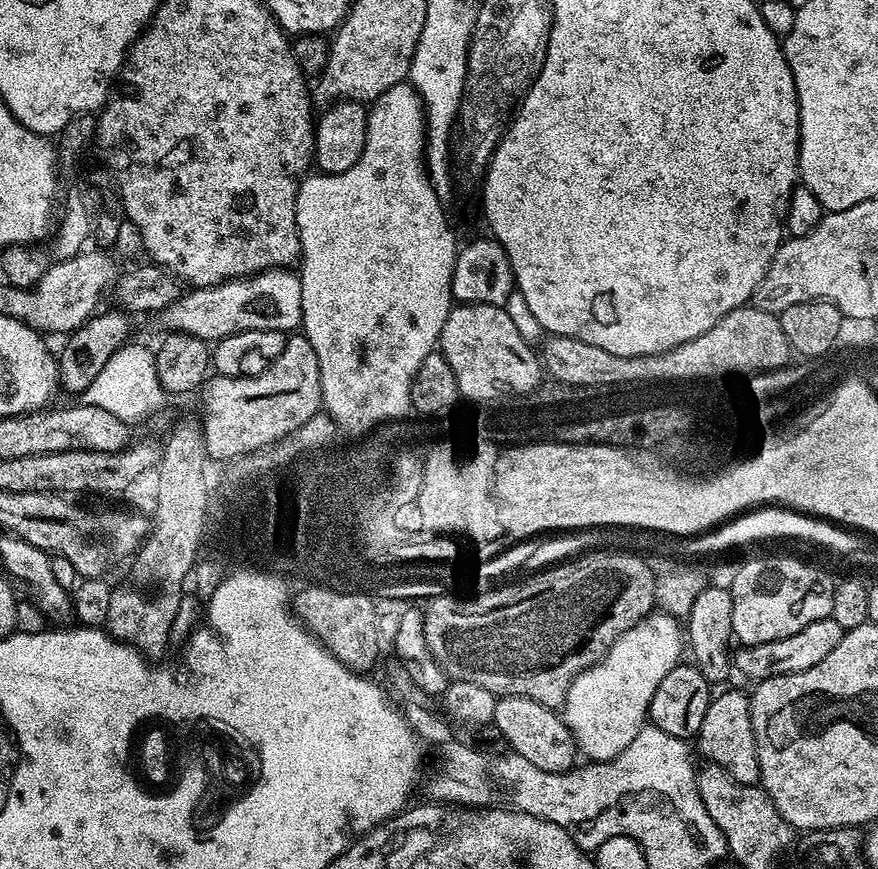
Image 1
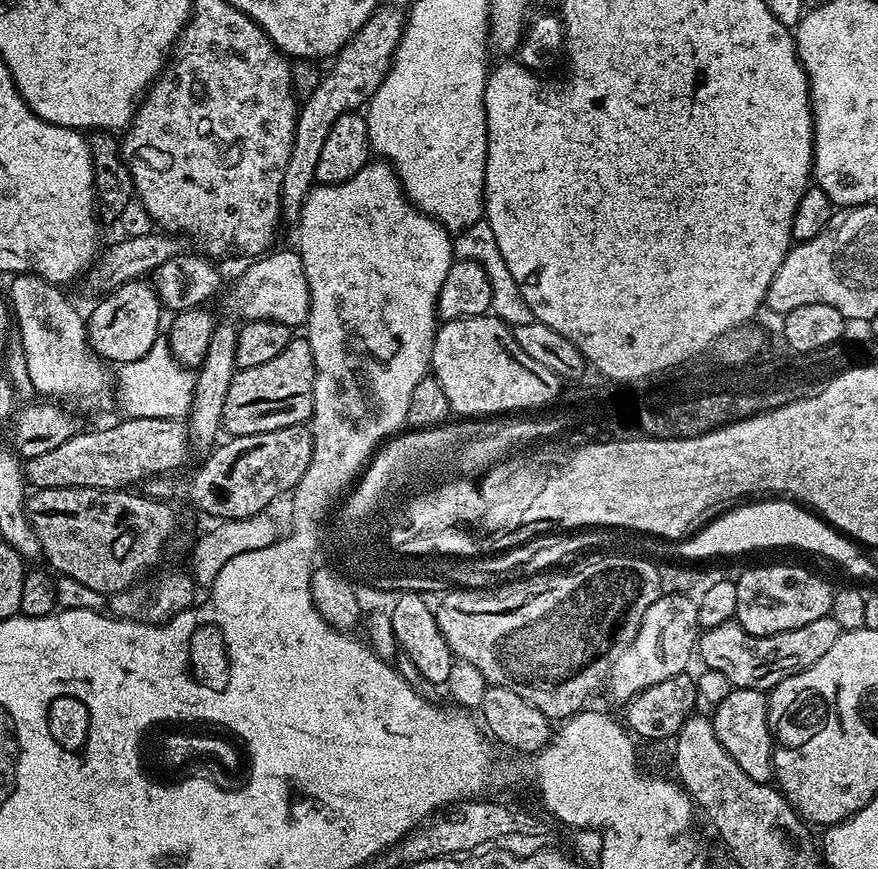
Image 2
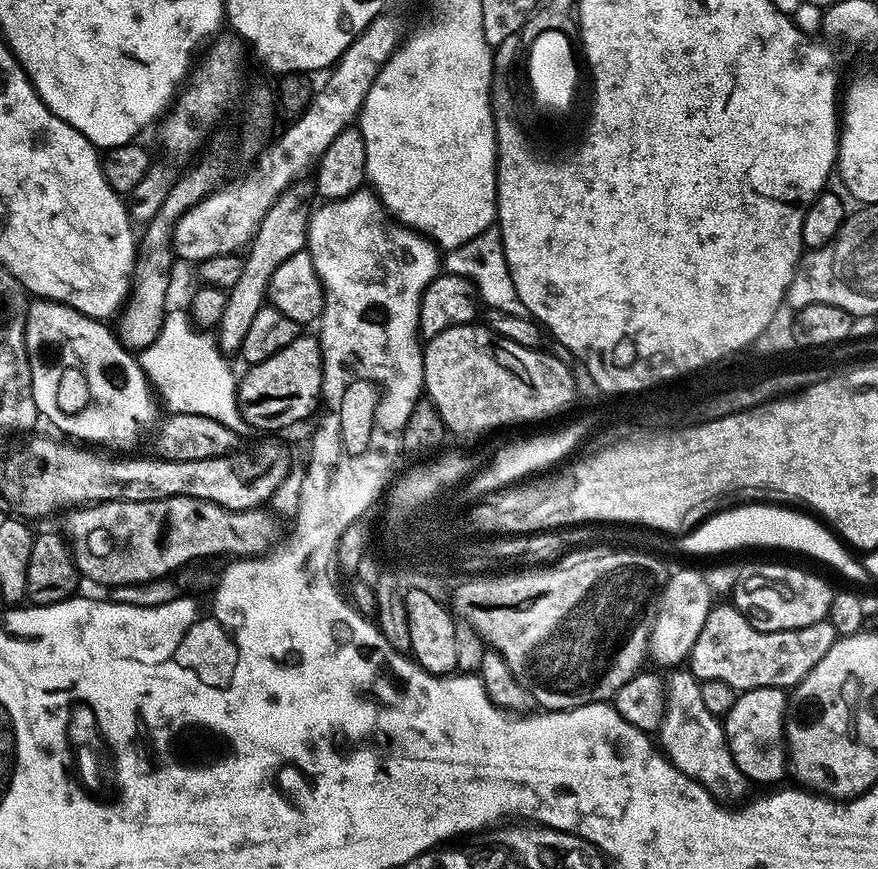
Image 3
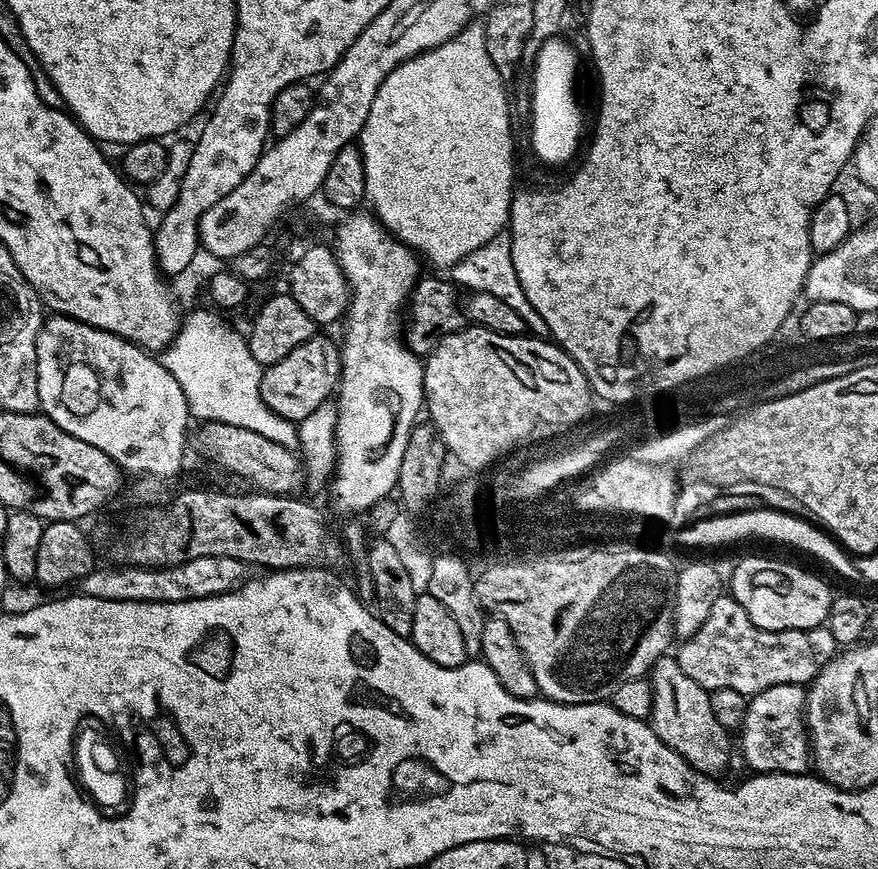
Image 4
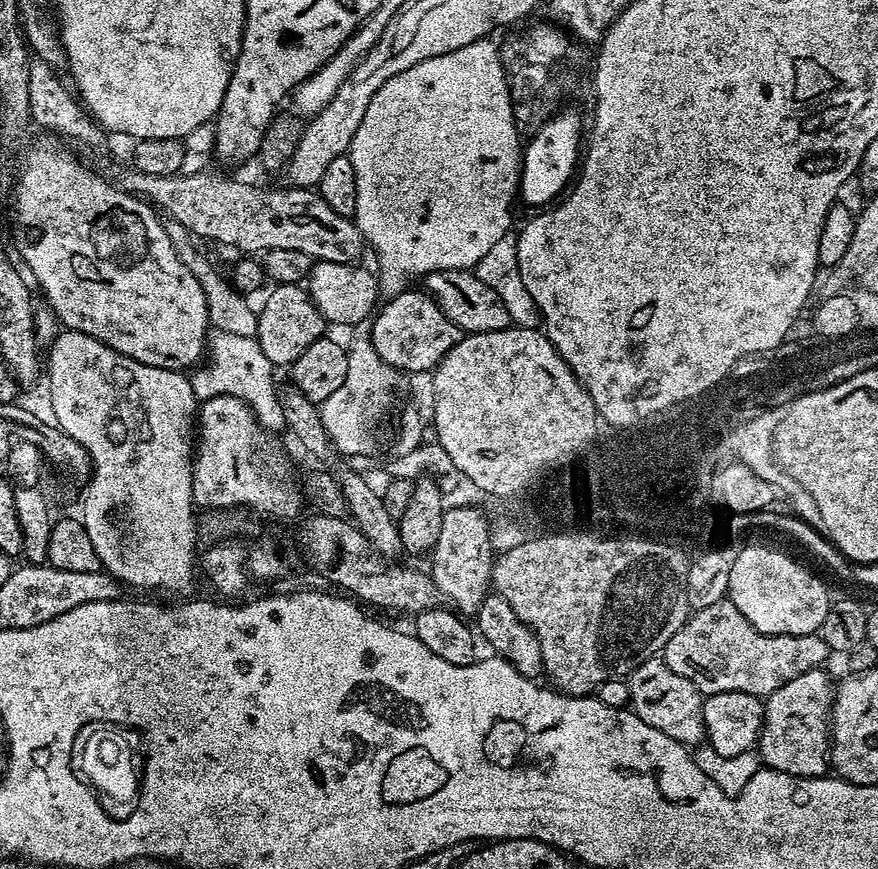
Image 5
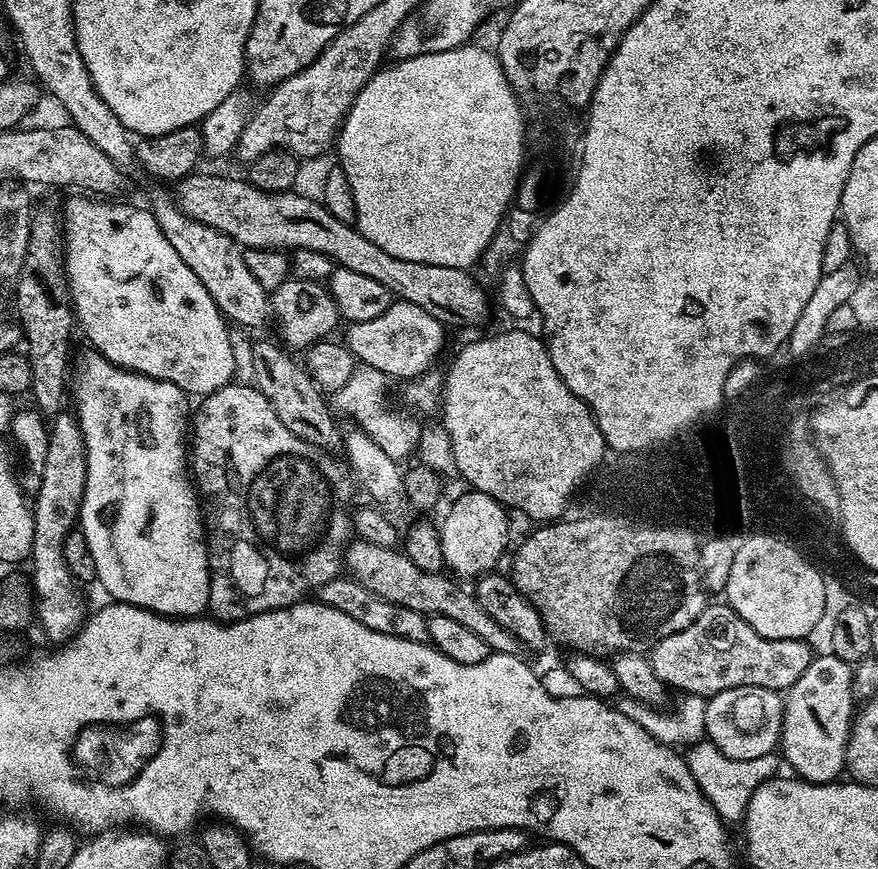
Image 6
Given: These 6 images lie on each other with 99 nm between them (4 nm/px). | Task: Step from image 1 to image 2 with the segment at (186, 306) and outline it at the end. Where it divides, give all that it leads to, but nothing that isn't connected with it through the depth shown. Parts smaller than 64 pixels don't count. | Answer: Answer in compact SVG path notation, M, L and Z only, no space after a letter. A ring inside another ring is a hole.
M272 250L263 258L256 258L252 264L228 288L228 308L240 315L241 321L269 320L282 322L293 330L307 325L310 310L310 290L306 282L304 267L299 251L276 252Z

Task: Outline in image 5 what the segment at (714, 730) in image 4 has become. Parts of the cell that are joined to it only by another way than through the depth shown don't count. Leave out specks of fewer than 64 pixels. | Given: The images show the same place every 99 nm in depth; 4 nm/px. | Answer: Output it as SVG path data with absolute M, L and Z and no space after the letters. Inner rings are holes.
M663 655L651 656L642 666L638 666L626 677L631 711L636 713L646 726L654 726L654 730L662 730L666 738L674 738L674 742L685 746L699 746L705 743L704 696L682 674L674 674L670 666L666 666Z

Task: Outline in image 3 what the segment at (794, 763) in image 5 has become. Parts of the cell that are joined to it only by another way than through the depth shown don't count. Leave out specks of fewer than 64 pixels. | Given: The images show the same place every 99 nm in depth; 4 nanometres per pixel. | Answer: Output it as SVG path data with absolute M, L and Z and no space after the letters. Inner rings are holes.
M751 688L736 697L734 706L722 718L724 733L730 746L730 754L753 785L779 785L784 772L789 771L788 753L784 738L784 709L786 692L782 688Z

